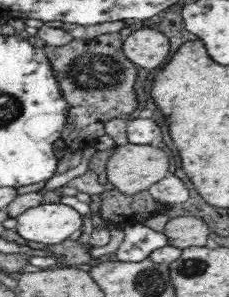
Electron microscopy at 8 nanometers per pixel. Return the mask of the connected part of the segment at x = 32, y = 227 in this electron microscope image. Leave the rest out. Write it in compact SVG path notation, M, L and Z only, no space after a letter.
M48 203L31 207L17 218L16 231L26 241L45 243L48 246L61 244L81 230L81 215L62 203Z

